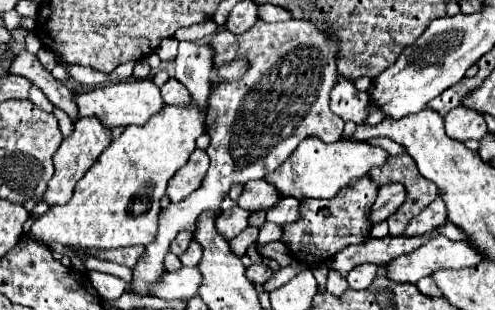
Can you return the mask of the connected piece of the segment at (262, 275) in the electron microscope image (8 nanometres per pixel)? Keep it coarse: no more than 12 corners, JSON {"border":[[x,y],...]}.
{"border":[[265,263],[247,267],[245,275],[253,283],[263,283],[273,275]]}

